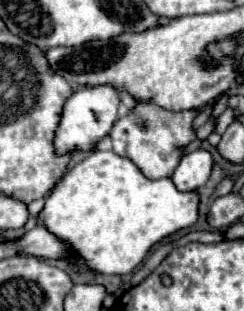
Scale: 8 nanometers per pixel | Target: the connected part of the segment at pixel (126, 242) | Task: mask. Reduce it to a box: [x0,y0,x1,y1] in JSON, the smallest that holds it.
[36,151,198,275]

